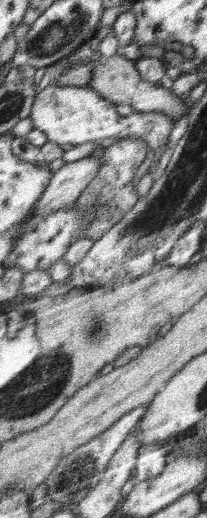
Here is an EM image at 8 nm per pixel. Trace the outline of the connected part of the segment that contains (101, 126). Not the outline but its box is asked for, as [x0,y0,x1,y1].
[31,85,175,159]

